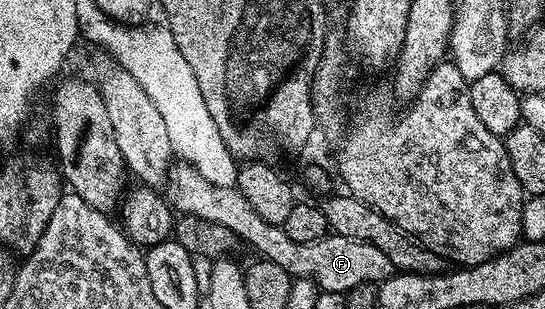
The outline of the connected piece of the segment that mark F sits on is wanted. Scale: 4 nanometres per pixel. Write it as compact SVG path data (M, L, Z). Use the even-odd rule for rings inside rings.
M174 162L167 180L167 202L174 212L180 213L182 216L198 215L204 220L215 221L215 223L225 225L227 229L231 229L231 233L236 235L236 238L242 244L243 242L250 243L258 251L256 254L260 258L275 261L275 265L283 265L283 269L287 269L287 273L291 277L313 280L321 291L339 291L344 293L355 289L355 285L381 283L395 273L395 268L391 265L387 253L382 253L380 249L375 249L375 245L367 245L367 241L355 241L355 237L343 237L342 235L330 233L325 238L319 241L311 241L310 243L291 241L291 237L287 237L284 226L276 227L267 221L263 221L263 217L259 217L259 213L255 213L255 209L251 209L251 205L245 200L243 193L237 190L236 186L213 185L189 163Z

